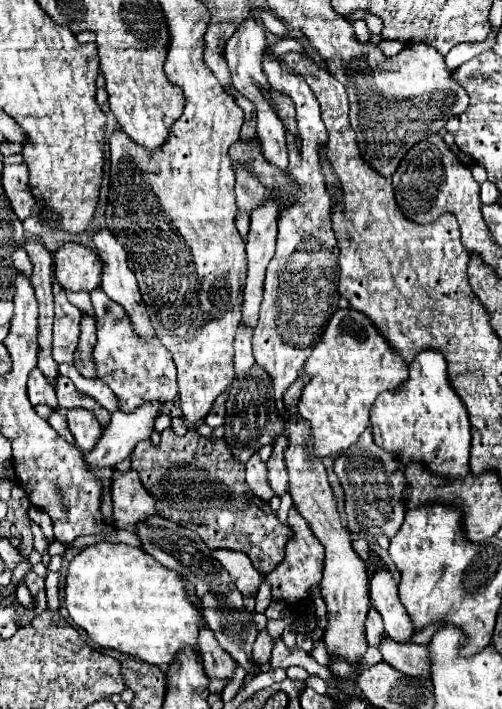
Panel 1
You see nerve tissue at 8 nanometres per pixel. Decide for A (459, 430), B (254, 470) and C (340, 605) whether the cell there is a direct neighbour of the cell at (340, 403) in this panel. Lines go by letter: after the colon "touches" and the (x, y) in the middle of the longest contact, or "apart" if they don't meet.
A: touches (385, 392)
B: apart
C: touches (306, 419)

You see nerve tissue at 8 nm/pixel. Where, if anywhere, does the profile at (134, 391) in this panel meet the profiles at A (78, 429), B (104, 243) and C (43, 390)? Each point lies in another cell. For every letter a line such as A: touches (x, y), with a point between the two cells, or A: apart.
A: apart
B: touches (126, 316)
C: apart

